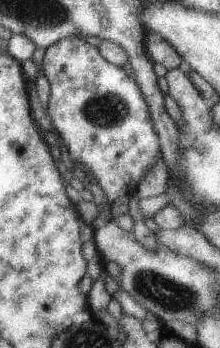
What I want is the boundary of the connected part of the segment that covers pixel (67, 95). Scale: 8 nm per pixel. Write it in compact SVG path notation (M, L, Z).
M69 36L46 49L41 75L51 83L48 113L58 130L73 162L81 162L93 173L112 204L116 198L129 194L129 190L146 176L162 157L159 140L151 121L147 102L140 94L136 81L127 76L122 67L110 64L100 56L99 48L89 45L83 38Z

